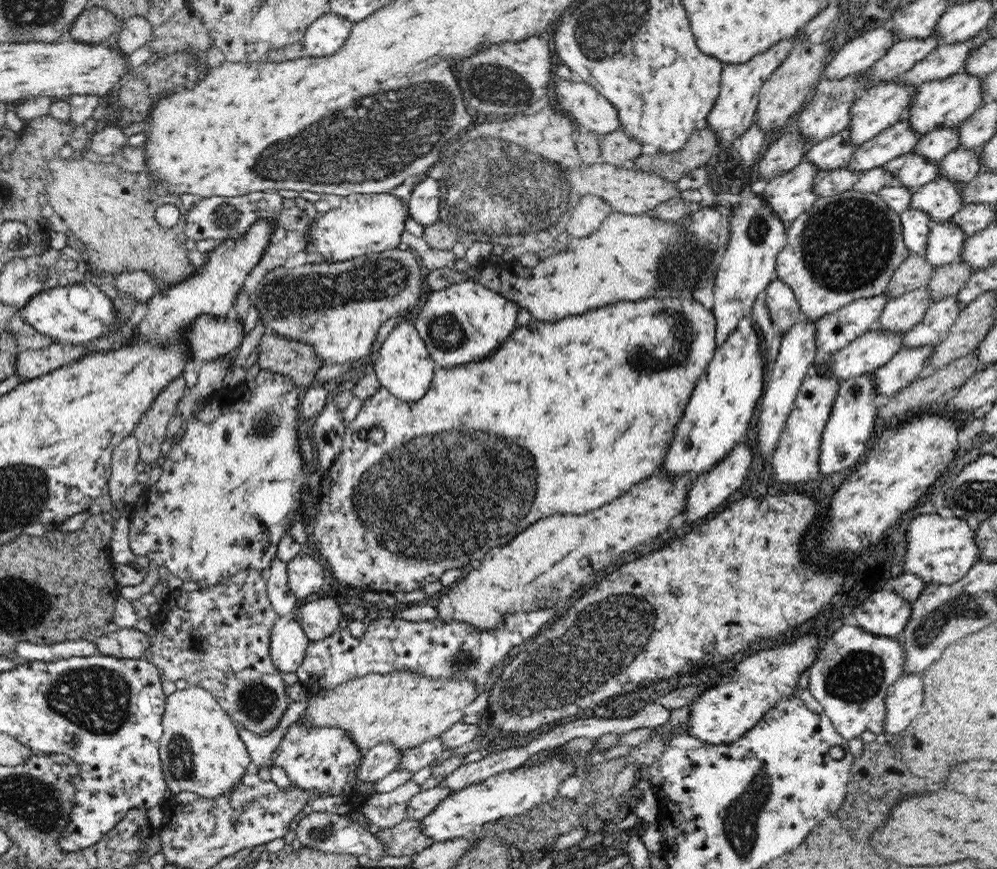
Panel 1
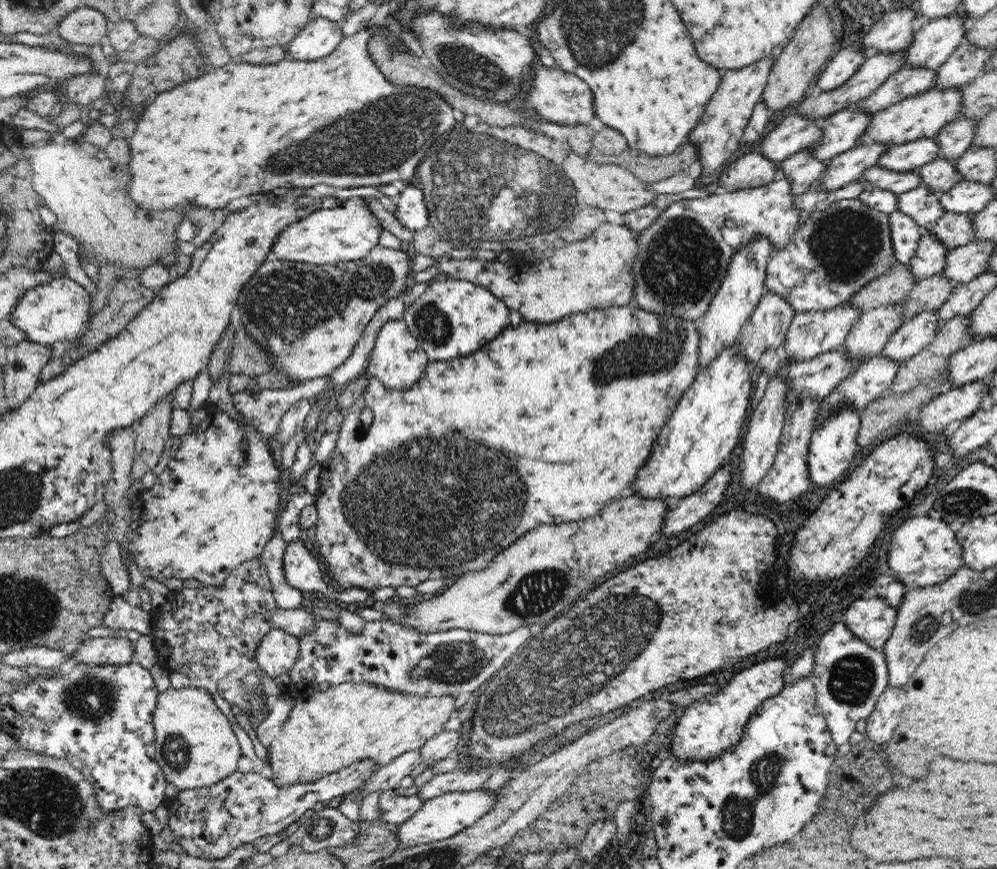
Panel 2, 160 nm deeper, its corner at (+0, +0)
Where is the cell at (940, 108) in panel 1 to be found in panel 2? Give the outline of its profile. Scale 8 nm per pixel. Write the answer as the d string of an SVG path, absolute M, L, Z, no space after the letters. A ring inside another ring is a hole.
M932 88L923 93L909 96L880 112L869 116L868 128L858 136L856 146L870 143L900 145L919 138L933 138L949 122L960 114L960 90Z

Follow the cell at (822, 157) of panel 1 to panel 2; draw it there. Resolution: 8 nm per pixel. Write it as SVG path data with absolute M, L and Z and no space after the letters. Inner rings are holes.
M808 150L797 152L778 163L778 176L790 181L792 198L814 189L824 170L826 162L814 159Z

